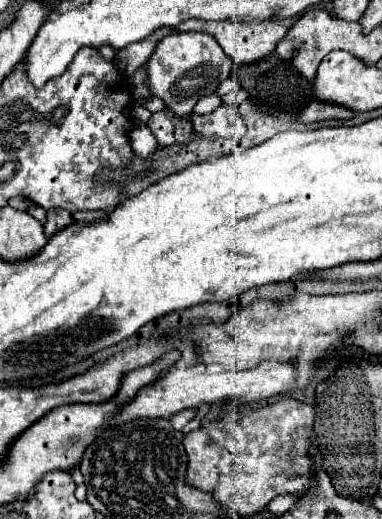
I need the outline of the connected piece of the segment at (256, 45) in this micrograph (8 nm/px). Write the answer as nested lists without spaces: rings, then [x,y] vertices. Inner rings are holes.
[[[190,19],[188,23],[180,23],[180,27],[176,27],[176,31],[202,31],[212,35],[222,49],[232,57],[232,61],[236,65],[246,65],[246,63],[256,63],[260,59],[266,59],[268,55],[274,53],[276,45],[284,39],[286,35],[286,27],[278,21],[262,21],[262,23],[236,23],[236,21],[220,21],[220,23],[204,23],[202,19]]]

